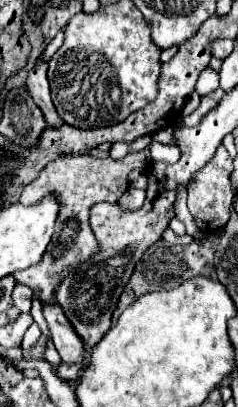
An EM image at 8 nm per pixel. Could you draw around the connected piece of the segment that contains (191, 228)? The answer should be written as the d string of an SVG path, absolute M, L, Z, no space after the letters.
M180 185L177 192L177 200L174 204L176 217L185 224L186 234L195 238L195 241L202 241L205 238L205 232L199 231L194 218L187 207L187 188Z

